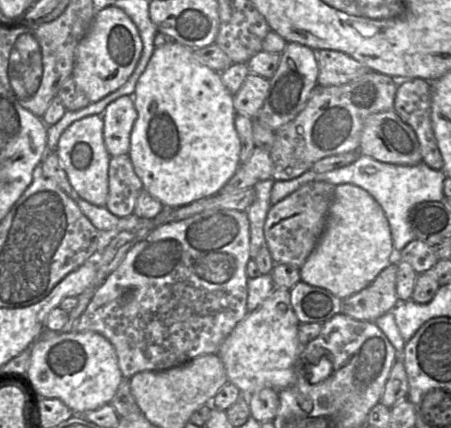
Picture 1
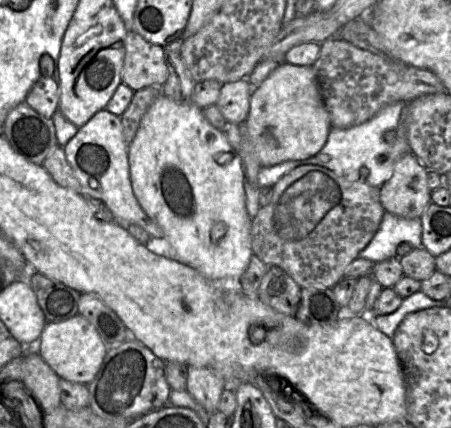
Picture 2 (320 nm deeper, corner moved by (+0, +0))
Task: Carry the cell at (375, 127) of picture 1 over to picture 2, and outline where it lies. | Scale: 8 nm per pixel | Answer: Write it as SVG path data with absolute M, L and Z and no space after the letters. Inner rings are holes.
M412 152L400 157L393 175L380 187L385 211L405 219L421 218L431 203L427 170Z

